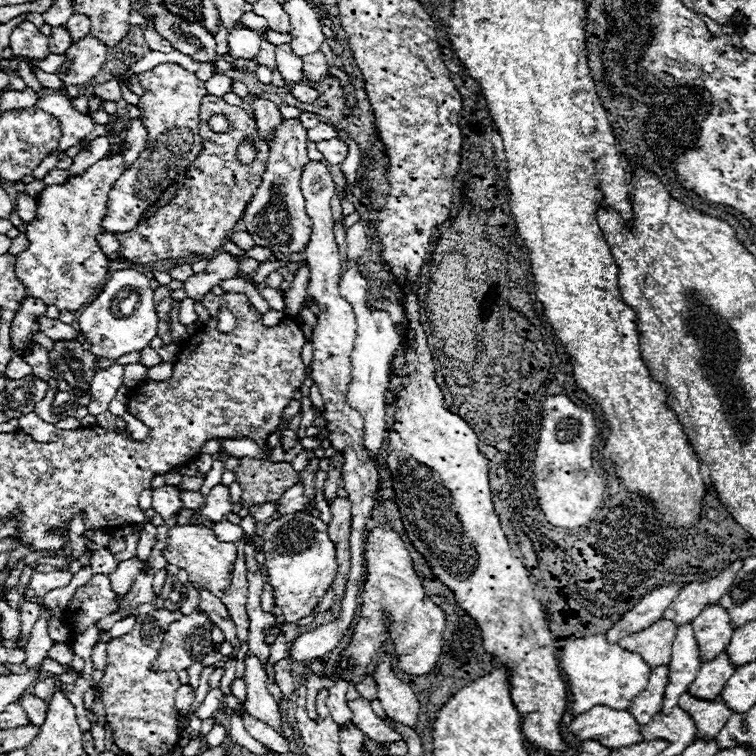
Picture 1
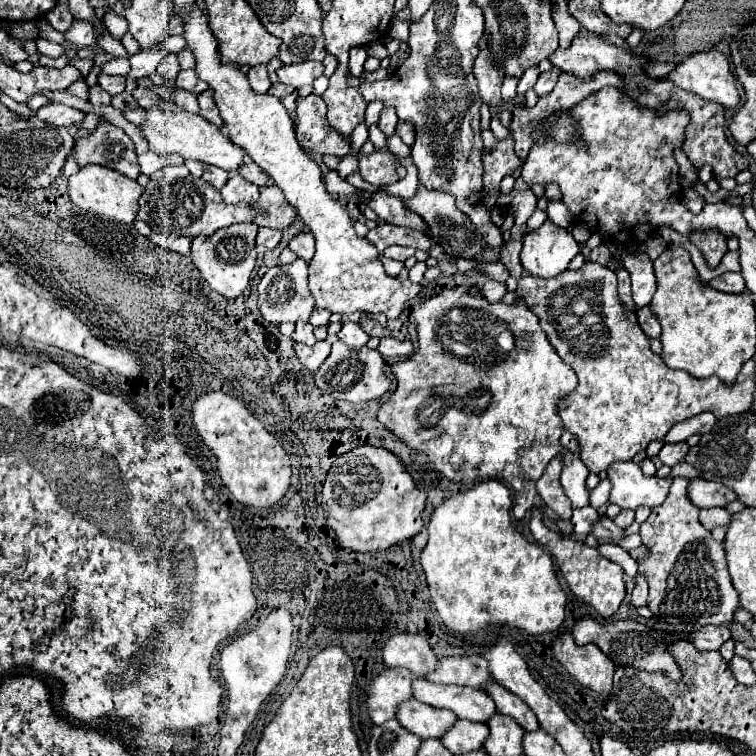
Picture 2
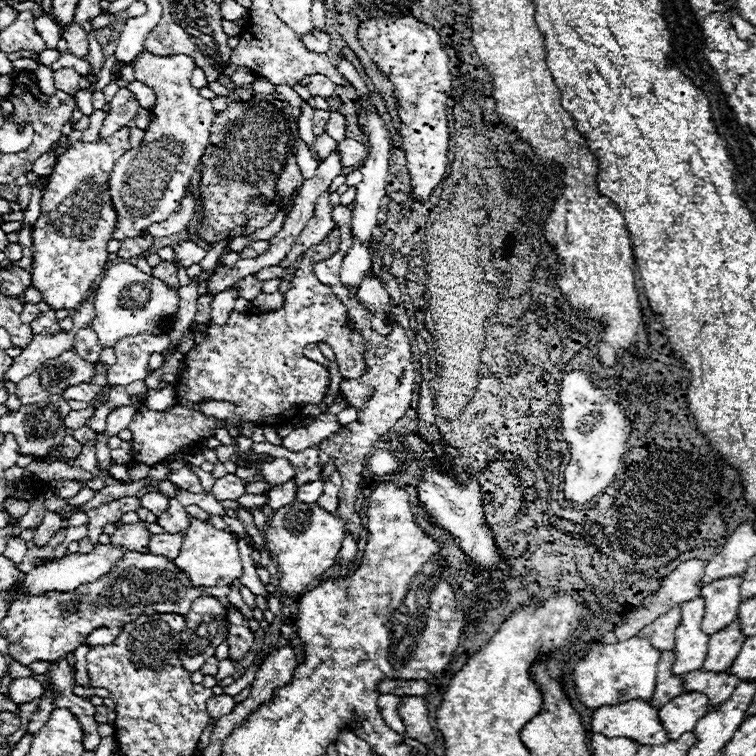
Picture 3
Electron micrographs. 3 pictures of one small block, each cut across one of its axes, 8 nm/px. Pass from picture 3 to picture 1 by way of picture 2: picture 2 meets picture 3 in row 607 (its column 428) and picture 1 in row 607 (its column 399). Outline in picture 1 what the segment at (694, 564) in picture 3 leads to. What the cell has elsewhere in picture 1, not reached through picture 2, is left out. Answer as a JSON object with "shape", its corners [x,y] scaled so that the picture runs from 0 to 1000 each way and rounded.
{"shape":[[[886,772],[886,775],[876,775],[865,783],[860,783],[831,812],[825,812],[825,817],[820,823],[815,823],[804,833],[804,839],[802,839],[804,849],[817,852],[817,847],[823,841],[833,841],[836,836],[847,836],[847,833],[857,831],[860,825],[865,825],[868,820],[873,820],[878,807],[892,794],[892,788],[899,783],[899,778],[902,778],[902,772]]]}

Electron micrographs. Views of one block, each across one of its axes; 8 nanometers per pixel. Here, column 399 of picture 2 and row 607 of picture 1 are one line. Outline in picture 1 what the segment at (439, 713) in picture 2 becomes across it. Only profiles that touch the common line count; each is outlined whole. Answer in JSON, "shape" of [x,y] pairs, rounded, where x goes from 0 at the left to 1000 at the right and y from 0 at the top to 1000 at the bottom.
{"shape":[[[950,799],[931,804],[926,815],[915,823],[915,831],[918,831],[918,841],[921,841],[929,876],[939,876],[952,862],[958,862],[971,836],[960,807],[952,804]]]}

